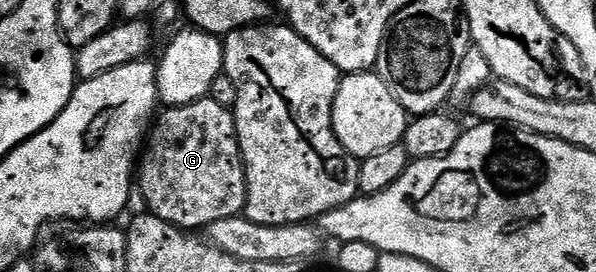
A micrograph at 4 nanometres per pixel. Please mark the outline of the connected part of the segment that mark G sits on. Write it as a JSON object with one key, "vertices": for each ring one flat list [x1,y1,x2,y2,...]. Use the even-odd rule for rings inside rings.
{"vertices":[[208,96,202,98,199,102,193,102,187,106,172,106,163,109,157,115,156,121,153,123,152,129,149,131,144,143,144,149,141,151,140,165,136,170,136,185,143,192,149,213,160,216,160,220,170,222,173,226,181,226,187,232,198,232,201,231,201,226,202,229,209,228,209,226,216,224,220,220,239,217,246,208,246,166,242,163,242,149,238,143,234,111,216,104,216,100,212,100]]}

